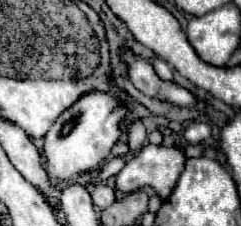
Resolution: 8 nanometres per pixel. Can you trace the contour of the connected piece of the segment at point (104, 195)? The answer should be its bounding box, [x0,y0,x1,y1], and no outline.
[92,184,114,210]

